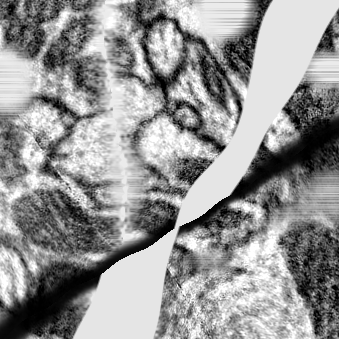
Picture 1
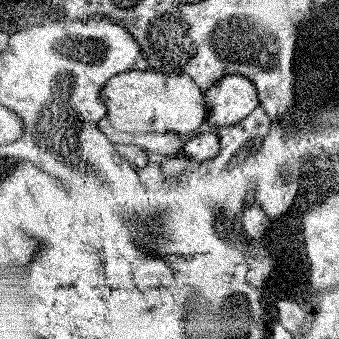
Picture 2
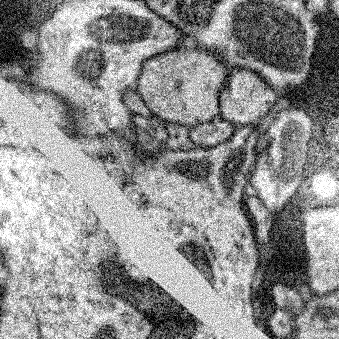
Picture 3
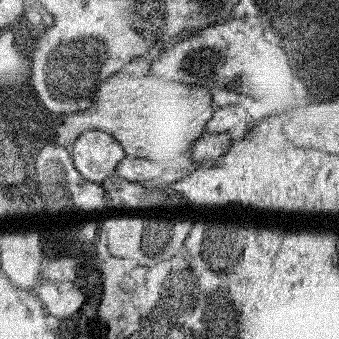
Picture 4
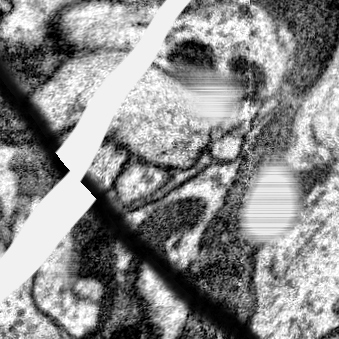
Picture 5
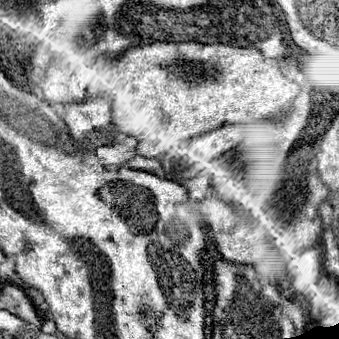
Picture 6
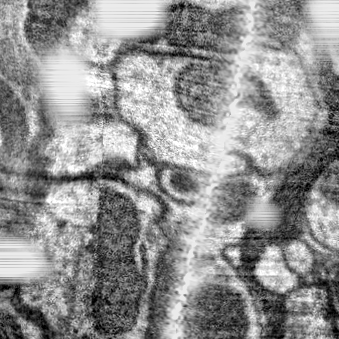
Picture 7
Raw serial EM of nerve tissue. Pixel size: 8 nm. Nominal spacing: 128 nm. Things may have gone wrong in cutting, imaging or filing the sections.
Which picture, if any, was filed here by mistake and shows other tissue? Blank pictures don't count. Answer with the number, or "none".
none

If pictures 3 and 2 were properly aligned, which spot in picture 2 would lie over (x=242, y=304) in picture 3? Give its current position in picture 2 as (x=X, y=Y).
(x=244, y=310)

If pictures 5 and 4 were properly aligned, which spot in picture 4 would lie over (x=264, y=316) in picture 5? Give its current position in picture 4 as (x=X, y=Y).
(x=266, y=267)

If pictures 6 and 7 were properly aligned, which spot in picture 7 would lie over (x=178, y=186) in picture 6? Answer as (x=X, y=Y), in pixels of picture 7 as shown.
(x=176, y=203)

